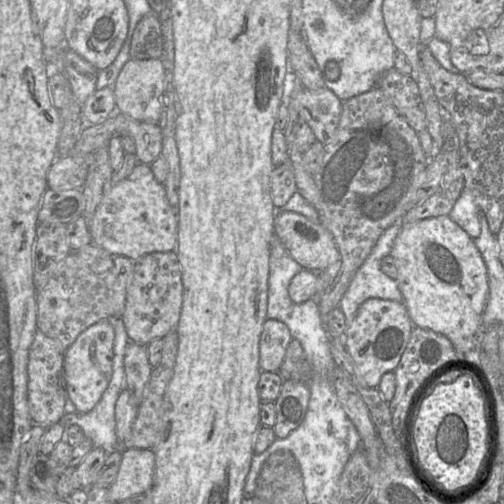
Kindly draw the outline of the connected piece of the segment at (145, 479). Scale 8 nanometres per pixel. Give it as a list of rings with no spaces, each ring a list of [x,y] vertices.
[[[123,449],[122,460],[115,481],[109,487],[111,502],[122,502],[134,495],[146,493],[155,469],[152,449]]]

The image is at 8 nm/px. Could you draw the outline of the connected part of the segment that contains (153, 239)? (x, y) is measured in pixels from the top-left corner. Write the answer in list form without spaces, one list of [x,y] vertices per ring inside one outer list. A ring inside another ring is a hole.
[[[137,163],[137,165],[134,167],[133,171],[127,178],[123,179],[122,181],[120,181],[118,183],[112,184],[112,187],[111,187],[109,193],[105,196],[103,201],[97,207],[92,219],[89,221],[88,227],[89,227],[89,231],[90,231],[90,235],[91,235],[93,244],[105,249],[113,256],[125,256],[133,261],[137,261],[141,257],[143,257],[147,254],[153,253],[153,252],[174,251],[176,248],[176,244],[177,244],[177,229],[178,229],[177,214],[168,202],[164,183],[158,182],[153,175],[150,165],[143,164],[143,163]],[[107,226],[109,226],[111,228],[111,232],[112,232],[111,236],[104,235],[104,229]]]

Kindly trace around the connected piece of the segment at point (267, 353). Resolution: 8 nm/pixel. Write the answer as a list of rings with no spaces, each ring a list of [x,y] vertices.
[[[268,318],[265,320],[259,342],[261,371],[278,372],[291,340],[290,331],[283,322]]]

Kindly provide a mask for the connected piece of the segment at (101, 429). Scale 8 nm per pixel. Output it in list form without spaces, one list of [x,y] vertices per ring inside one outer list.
[[[110,317],[107,320],[110,321],[115,331],[113,370],[109,384],[99,402],[88,413],[77,412],[75,406],[66,395],[64,407],[65,414],[63,416],[62,423],[66,427],[69,425],[78,425],[83,430],[85,437],[92,441],[94,447],[102,448],[106,451],[106,453],[111,453],[115,449],[122,449],[119,448],[119,440],[116,435],[115,404],[121,391],[127,388],[124,370],[124,355],[126,346],[130,342],[130,339],[121,317]]]

